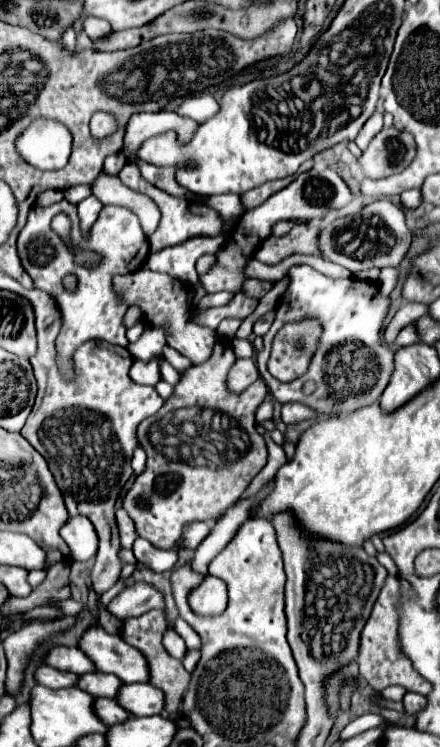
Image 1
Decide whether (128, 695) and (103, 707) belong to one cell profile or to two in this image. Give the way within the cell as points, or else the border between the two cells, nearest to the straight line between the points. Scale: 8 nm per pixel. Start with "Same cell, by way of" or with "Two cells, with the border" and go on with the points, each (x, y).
Two cells, with the border (115, 699), (117, 701), (117, 704), (121, 705), (121, 708), (126, 709), (126, 711), (129, 711), (131, 714)

